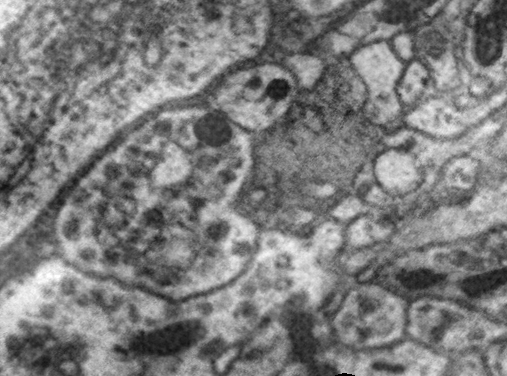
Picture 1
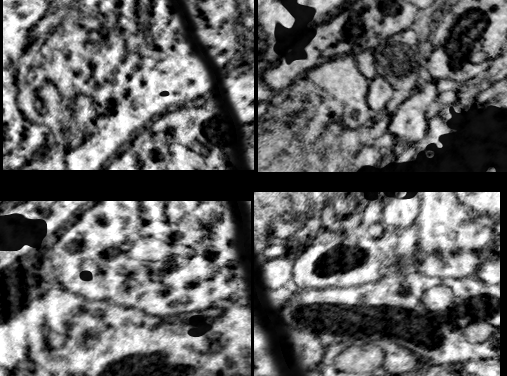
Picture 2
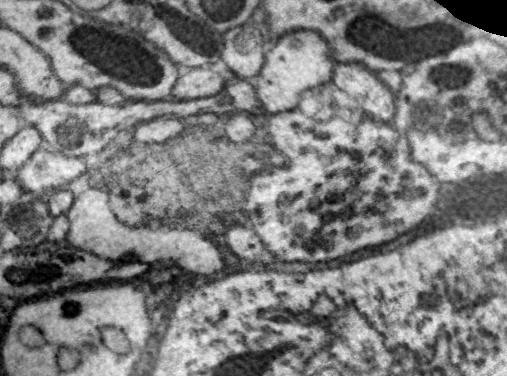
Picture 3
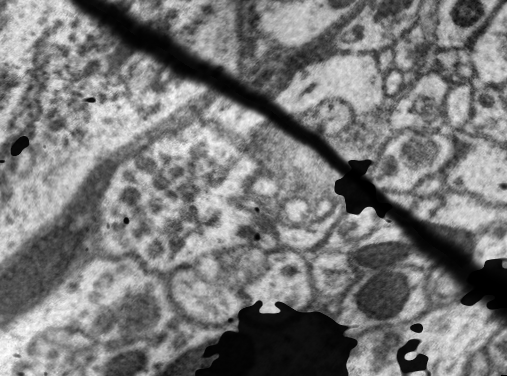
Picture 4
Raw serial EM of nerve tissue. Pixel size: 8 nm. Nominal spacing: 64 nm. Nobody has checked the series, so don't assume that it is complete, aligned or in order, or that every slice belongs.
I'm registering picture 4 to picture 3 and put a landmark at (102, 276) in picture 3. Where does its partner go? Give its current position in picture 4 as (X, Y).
(331, 38)

